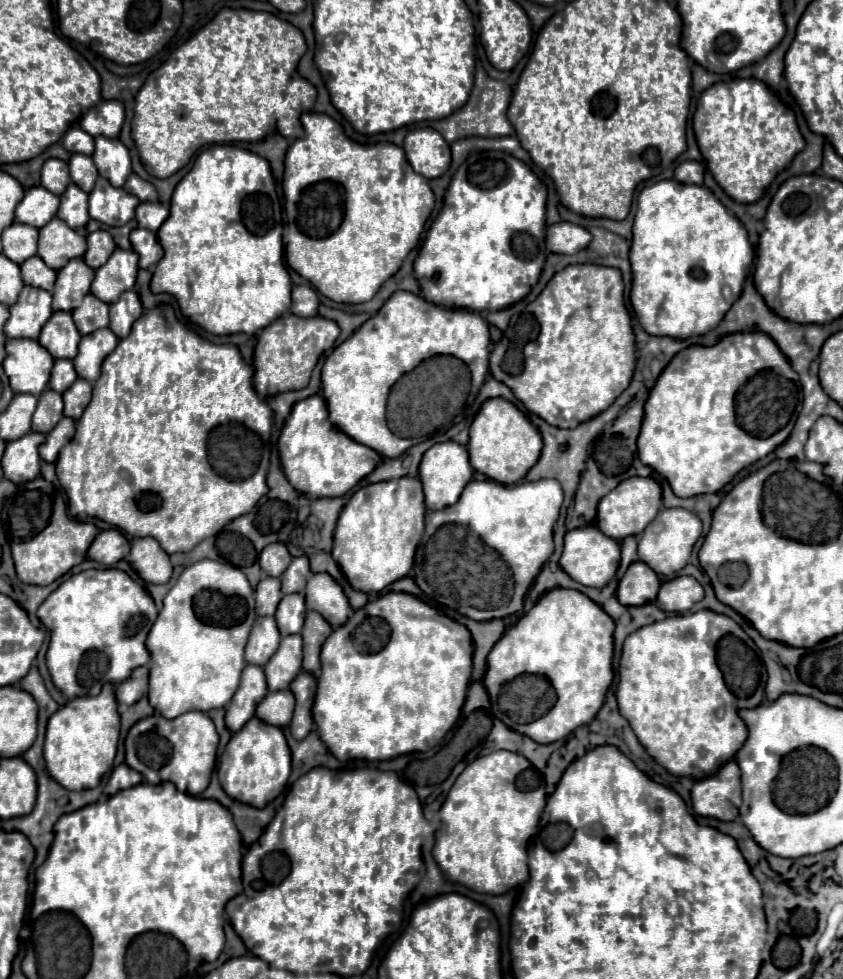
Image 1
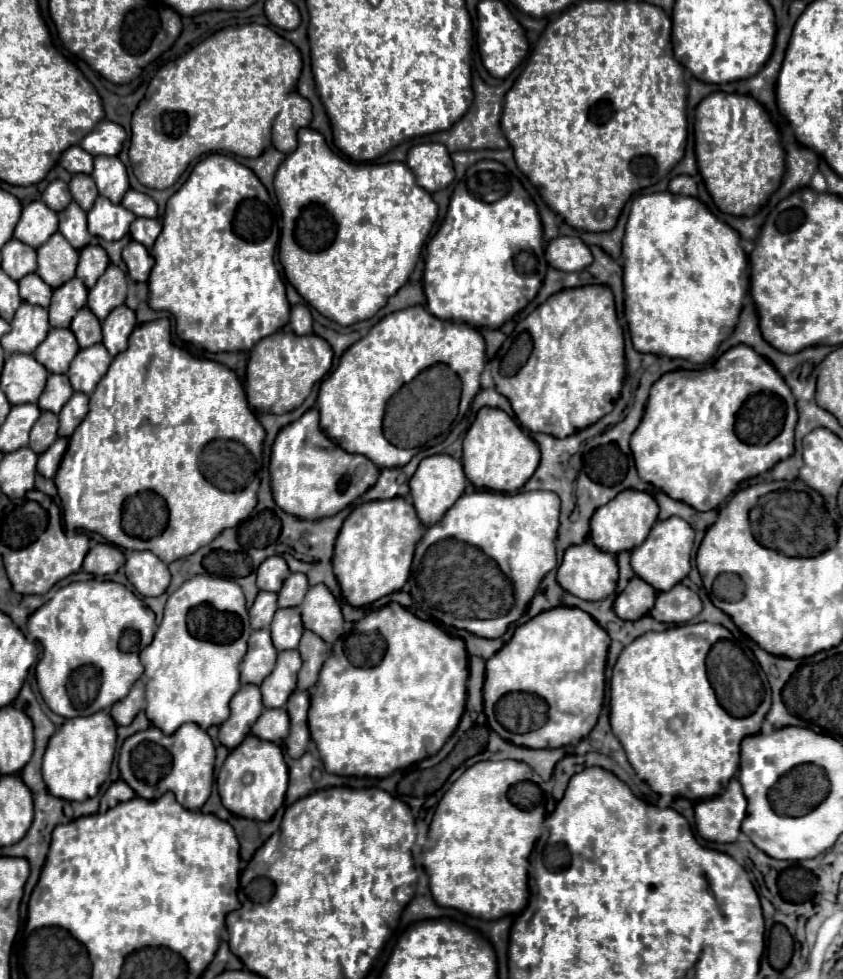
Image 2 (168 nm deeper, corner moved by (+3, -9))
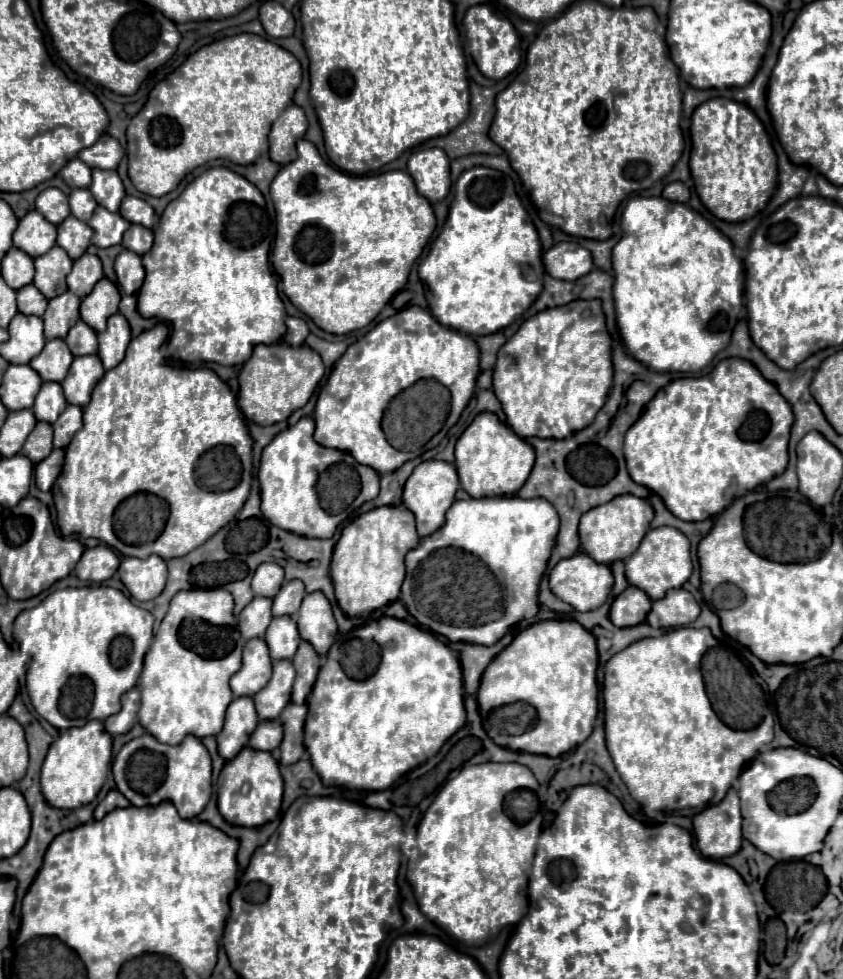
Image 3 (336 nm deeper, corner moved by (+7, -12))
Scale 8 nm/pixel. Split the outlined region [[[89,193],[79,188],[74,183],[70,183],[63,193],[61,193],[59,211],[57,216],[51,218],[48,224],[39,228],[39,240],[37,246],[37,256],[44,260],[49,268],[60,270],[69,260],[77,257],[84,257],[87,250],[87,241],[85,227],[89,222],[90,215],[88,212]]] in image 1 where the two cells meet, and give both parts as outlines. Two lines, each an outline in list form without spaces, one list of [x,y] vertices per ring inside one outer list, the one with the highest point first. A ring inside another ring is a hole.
[[[70,183],[59,196],[57,217],[64,220],[70,228],[85,232],[86,223],[91,219],[88,212],[88,197],[89,193],[84,192],[84,189]]]
[[[57,216],[39,228],[37,256],[55,271],[68,264],[69,260],[84,257],[86,250],[86,233],[70,228]]]

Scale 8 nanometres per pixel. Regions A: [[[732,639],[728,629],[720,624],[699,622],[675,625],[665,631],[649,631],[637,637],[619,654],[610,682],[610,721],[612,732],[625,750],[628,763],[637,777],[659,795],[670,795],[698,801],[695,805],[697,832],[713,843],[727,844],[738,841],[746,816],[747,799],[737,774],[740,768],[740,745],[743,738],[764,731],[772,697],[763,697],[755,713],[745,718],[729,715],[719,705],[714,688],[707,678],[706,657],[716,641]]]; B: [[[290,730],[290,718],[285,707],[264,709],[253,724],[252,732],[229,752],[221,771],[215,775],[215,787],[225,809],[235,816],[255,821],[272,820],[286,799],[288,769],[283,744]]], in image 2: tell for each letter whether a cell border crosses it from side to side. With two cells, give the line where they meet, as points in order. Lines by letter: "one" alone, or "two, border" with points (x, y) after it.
A: two, border (736, 777), (734, 776), (730, 780), (722, 793), (705, 797), (698, 801)
B: two, border (251, 734), (265, 740), (270, 740), (282, 747)

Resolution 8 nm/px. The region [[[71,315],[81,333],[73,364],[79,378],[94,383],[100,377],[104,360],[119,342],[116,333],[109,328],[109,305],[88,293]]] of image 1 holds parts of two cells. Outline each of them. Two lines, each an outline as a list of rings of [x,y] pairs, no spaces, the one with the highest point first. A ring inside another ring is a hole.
[[[91,293],[82,299],[71,315],[81,335],[88,335],[96,329],[109,327],[109,305]]]
[[[99,328],[88,335],[81,335],[78,354],[73,359],[79,378],[94,383],[100,377],[101,366],[110,353],[116,349],[119,338],[111,328]]]

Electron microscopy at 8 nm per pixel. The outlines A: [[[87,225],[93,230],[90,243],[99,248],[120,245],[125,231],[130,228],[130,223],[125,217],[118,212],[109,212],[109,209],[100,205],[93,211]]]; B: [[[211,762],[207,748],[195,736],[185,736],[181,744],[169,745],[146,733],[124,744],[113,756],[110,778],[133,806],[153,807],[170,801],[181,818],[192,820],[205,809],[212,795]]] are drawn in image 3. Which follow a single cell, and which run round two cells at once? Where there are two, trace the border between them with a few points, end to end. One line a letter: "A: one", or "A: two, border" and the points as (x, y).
A: one
B: one

